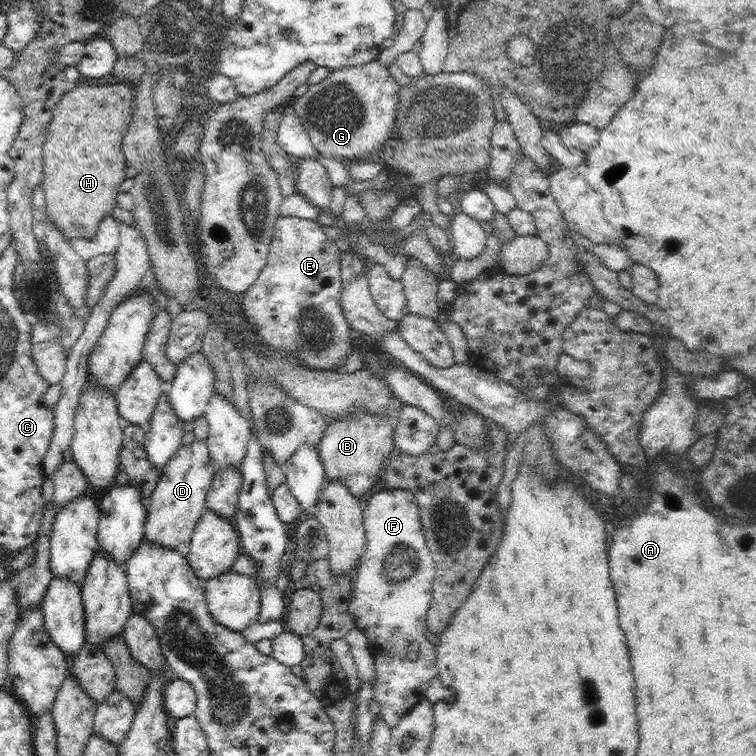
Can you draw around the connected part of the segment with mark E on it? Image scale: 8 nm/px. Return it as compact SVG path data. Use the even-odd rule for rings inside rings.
M280 216L275 220L273 238L268 250L266 266L258 280L242 296L236 310L252 324L255 334L264 344L286 352L297 352L297 363L309 368L340 370L341 359L347 359L352 350L351 326L340 306L343 281L340 278L342 251L336 241L328 238L318 221L296 216Z

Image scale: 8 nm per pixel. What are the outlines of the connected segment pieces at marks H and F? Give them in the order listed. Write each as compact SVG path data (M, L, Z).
M80 82L54 106L43 144L43 176L47 217L75 240L95 238L98 226L117 205L118 186L126 179L122 143L132 120L134 88L125 83Z
M404 489L379 490L362 501L362 512L366 550L360 557L360 566L353 573L348 611L355 620L355 626L368 637L377 673L374 700L379 702L380 714L391 729L424 696L430 680L439 676L436 646L425 637L427 614L433 595L435 562L424 536L417 500L412 492Z

